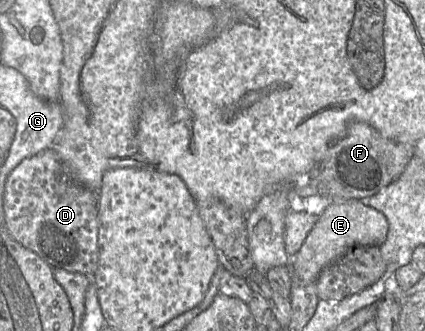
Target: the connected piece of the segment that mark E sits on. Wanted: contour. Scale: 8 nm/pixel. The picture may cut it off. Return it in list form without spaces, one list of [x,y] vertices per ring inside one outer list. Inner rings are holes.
[[[335,200],[319,216],[299,251],[291,256],[292,277],[304,284],[316,283],[320,272],[355,246],[381,246],[387,238],[388,220],[384,214],[360,200]]]

